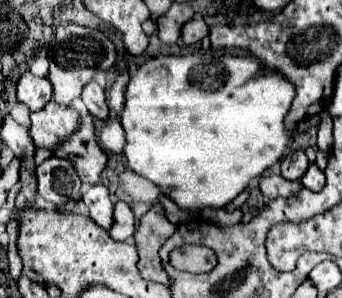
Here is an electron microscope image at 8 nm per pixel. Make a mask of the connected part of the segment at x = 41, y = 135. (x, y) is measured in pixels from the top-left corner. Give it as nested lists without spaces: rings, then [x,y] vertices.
[[[47,102],[39,114],[31,114],[31,140],[37,148],[53,150],[79,126],[79,112],[73,106],[59,106],[57,102]]]

